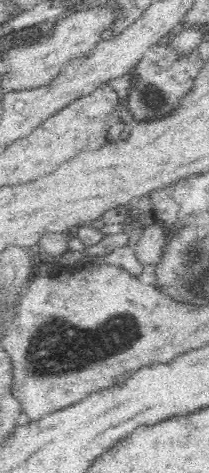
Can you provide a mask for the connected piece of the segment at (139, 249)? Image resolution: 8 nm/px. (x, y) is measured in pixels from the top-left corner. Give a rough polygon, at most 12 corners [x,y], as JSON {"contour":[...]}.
{"contour":[[156,219],[142,231],[135,256],[143,265],[158,264],[169,241]]}

